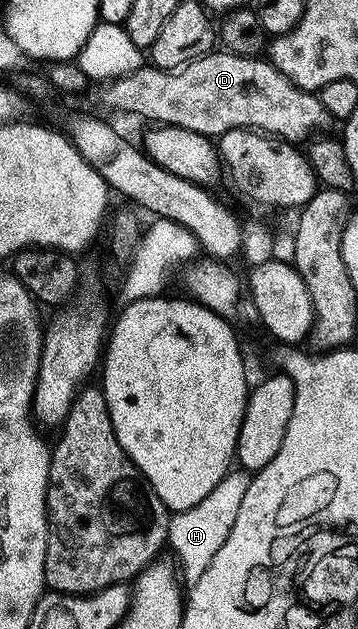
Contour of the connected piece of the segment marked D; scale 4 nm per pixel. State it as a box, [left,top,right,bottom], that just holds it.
[102,51,332,143]

